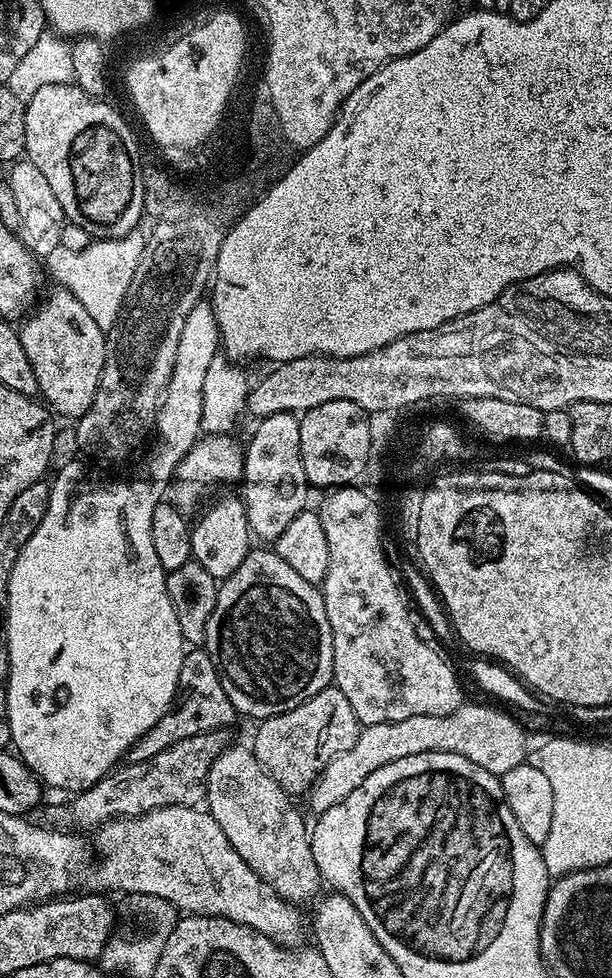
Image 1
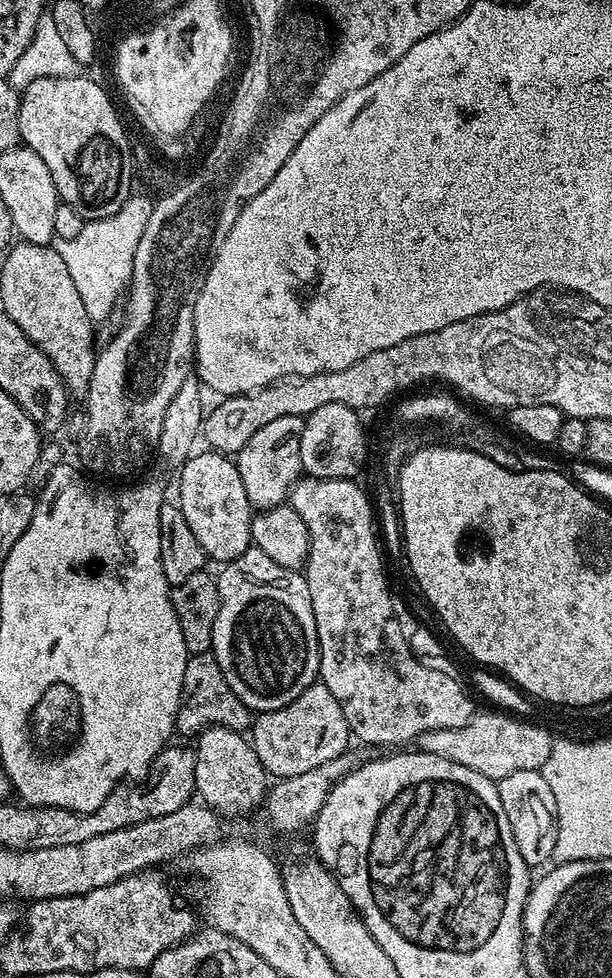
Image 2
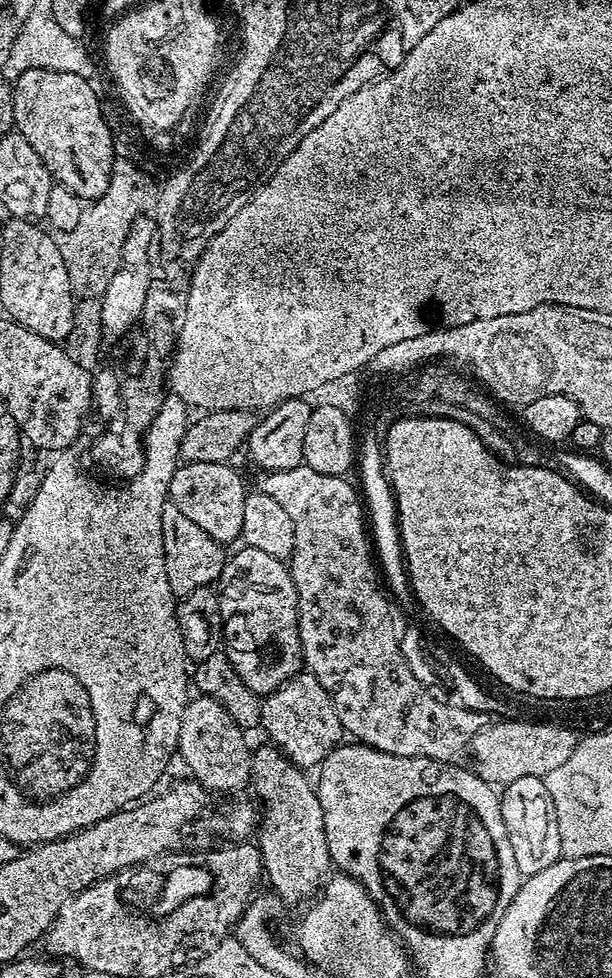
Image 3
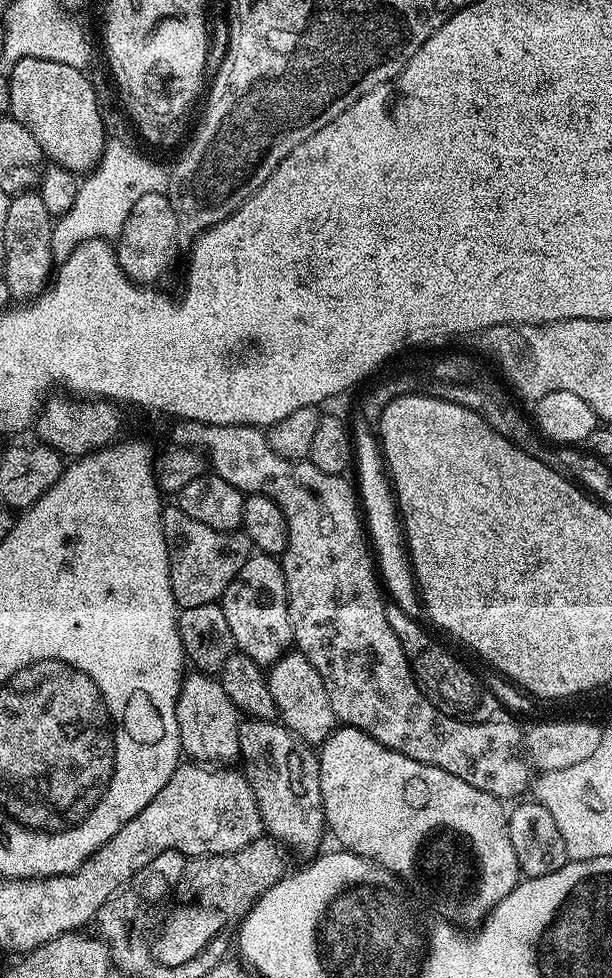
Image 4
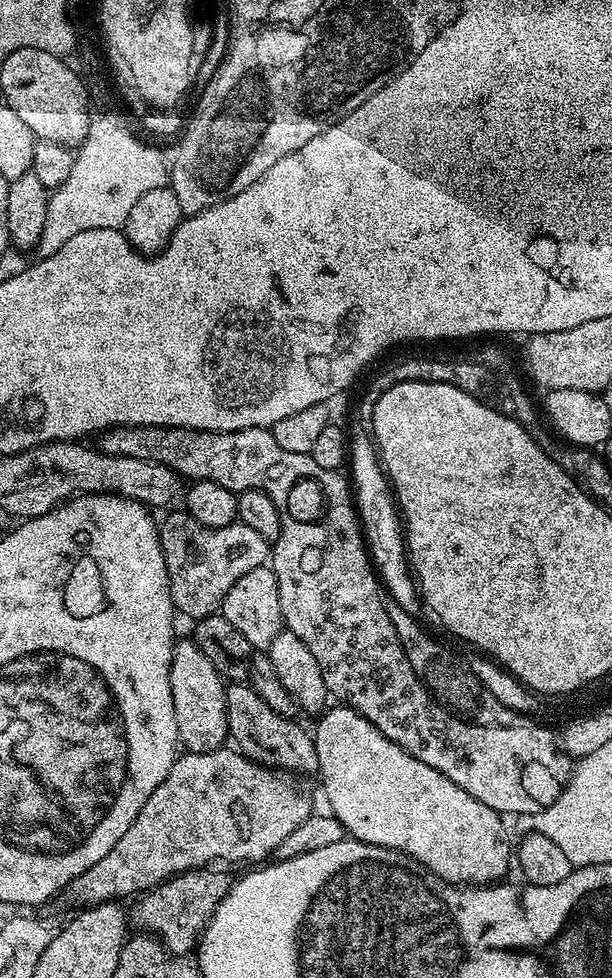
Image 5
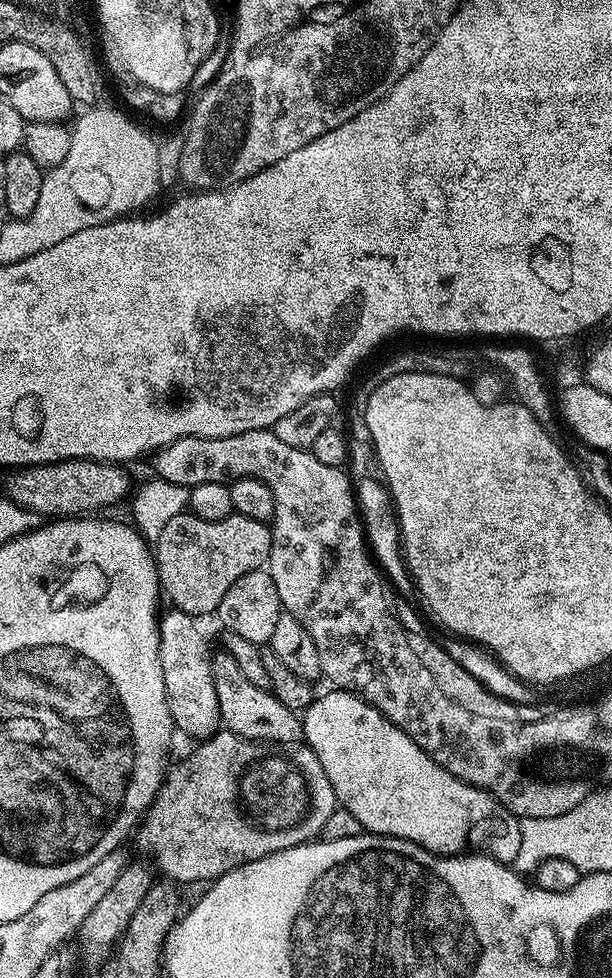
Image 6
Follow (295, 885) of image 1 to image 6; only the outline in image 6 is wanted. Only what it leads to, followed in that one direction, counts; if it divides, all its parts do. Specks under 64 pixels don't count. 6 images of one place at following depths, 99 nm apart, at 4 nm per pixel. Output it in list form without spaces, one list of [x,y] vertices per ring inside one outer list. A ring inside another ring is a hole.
[[[168,610],[160,616],[160,661],[175,731],[185,732],[199,742],[215,734],[221,722],[218,694],[214,694],[214,674],[210,674],[210,647],[196,624],[199,624],[197,617],[185,612]]]

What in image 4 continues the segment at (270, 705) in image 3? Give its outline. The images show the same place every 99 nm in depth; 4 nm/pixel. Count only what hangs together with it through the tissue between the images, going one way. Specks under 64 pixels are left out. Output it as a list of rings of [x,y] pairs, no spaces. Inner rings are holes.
[[[289,650],[275,660],[266,672],[270,694],[276,703],[279,723],[289,728],[295,736],[309,746],[323,745],[336,731],[338,721],[330,706],[330,694],[322,686],[322,674],[298,650]]]

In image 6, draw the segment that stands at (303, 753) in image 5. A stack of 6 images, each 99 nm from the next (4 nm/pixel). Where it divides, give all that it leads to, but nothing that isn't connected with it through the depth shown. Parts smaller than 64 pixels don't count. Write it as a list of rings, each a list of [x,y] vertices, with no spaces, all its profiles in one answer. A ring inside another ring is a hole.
[[[223,650],[211,653],[210,674],[214,674],[214,694],[218,694],[220,722],[227,731],[245,736],[247,740],[259,740],[270,744],[287,746],[299,744],[304,739],[304,726],[301,717],[292,712],[271,690],[254,686],[254,682],[246,679],[246,674],[238,666],[238,658],[234,658]]]

